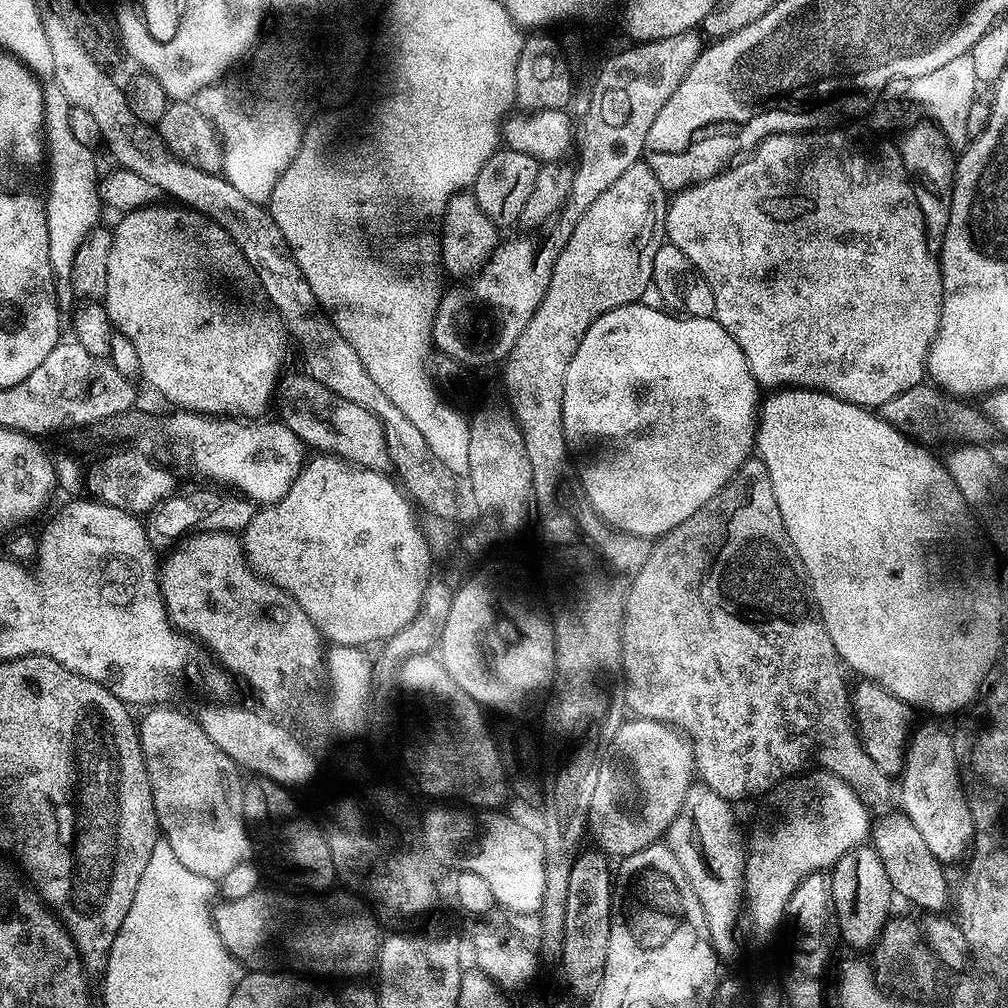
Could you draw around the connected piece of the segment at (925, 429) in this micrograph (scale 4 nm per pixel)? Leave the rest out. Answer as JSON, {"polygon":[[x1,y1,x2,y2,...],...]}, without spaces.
{"polygon":[[925,382,910,390,902,390,902,394,894,394,888,402,880,405,878,414,890,426,894,426,904,436,925,446,932,444,948,444,947,446,963,446,979,444,988,446,993,443,994,425,991,418,976,408,972,402,965,402,935,386]]}

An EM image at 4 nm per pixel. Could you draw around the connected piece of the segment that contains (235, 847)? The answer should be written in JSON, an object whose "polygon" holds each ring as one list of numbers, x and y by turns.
{"polygon":[[165,711,164,716,156,724,156,729,149,736,146,736,146,759,148,761,148,769,150,770,150,778,154,782,154,794,156,802,160,806,161,813,166,817,172,825,170,831,174,838,174,846,178,850,178,854,182,854,182,862,186,862,186,866,190,866,194,870,198,870,207,876,221,877,228,870,235,869,241,865,256,864,256,851,254,850,254,842,250,838,250,830,246,826,246,814,242,810,242,782,244,781,244,769,240,767,237,759,233,759,228,749,216,741,216,736,212,732,211,727,207,723,200,721,201,717,196,714,186,712,170,712]]}

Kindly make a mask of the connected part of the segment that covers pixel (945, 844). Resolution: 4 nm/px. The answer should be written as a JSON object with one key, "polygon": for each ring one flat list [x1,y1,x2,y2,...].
{"polygon":[[920,728,911,735,910,741,908,743,908,750,904,754,904,766,902,769,902,775,898,780,898,804,902,809,905,816,910,818,910,822,914,822,914,826,918,826,918,834,922,834,922,839,926,842,926,847,929,848,930,854,934,854,934,858,938,858,940,863,945,866,951,866,955,860,963,861,965,857,969,855,970,845,972,842,972,837,974,835,972,831,972,815,970,814,970,806,968,805,968,799,964,793,964,783,960,780,960,767,956,761,956,745,954,743,953,737,948,736,940,728]]}

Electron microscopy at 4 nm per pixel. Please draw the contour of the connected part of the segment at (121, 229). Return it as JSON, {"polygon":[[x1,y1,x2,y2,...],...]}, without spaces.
{"polygon":[[130,208,121,211,116,225,109,227,108,241,102,245,105,258,106,286,102,311,110,326,115,330,123,347,129,348,136,355,138,362,146,370,151,387,156,387,155,395,180,412,188,412,191,416,201,416,203,420,253,420,263,416,271,416,279,409,282,402,282,386,286,379,284,372,284,351,290,348,286,339,282,314,278,300,274,298,272,287,262,278,258,266,246,258,246,254,234,242,234,238,221,226,219,220,211,215,191,216,188,210,174,208]]}

